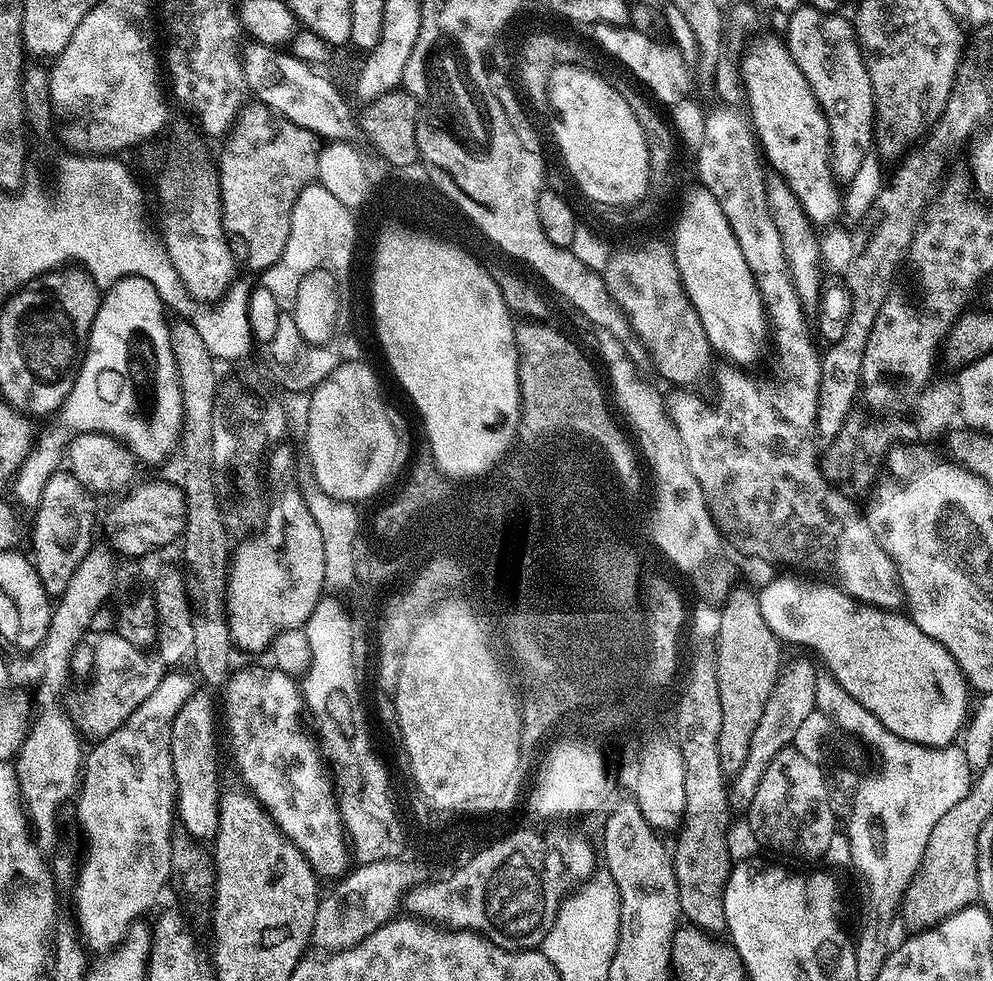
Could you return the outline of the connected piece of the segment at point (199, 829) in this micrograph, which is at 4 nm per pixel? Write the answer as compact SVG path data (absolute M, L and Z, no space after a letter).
M204 690L193 691L192 697L184 703L182 710L174 718L174 726L170 730L170 754L174 762L174 778L176 779L176 811L179 823L189 837L208 841L215 837L220 813L218 783L216 784L216 724L212 721L212 700Z

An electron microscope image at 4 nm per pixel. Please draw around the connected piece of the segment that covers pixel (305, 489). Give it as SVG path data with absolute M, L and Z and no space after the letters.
M300 448L296 453L295 478L298 480L298 486L302 491L303 501L310 509L318 530L322 530L324 570L323 580L325 587L332 590L344 590L356 581L353 571L355 565L355 545L358 541L358 530L360 528L360 518L355 510L357 508L351 501L331 498L326 494L315 477L314 466L311 465L310 454L306 448Z

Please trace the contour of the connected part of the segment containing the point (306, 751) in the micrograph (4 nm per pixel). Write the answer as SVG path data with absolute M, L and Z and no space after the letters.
M256 664L253 668L237 667L232 675L228 677L228 682L222 689L222 695L224 695L225 698L224 710L228 714L228 728L232 734L232 748L236 751L236 764L244 774L244 777L242 777L243 781L251 791L255 792L256 797L258 797L260 803L267 808L268 813L272 816L273 820L275 820L276 825L300 847L300 851L303 852L305 858L311 862L312 867L316 869L317 873L319 873L321 877L339 877L341 873L345 871L344 863L347 862L348 856L350 860L350 848L346 843L346 829L340 821L340 813L337 810L336 798L333 795L333 785L326 779L326 766L322 761L321 752L318 749L317 743L313 740L313 737L311 735L308 737L300 726L300 710L302 714L301 687L291 675L288 675L283 670L273 666L263 668L262 665Z

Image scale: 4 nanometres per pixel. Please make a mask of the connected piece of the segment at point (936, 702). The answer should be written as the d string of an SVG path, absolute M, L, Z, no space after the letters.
M792 574L784 575L788 576L770 581L758 592L762 616L781 642L788 643L789 640L792 644L813 648L824 659L823 667L832 673L832 677L849 694L858 698L858 702L869 708L888 730L902 739L925 744L927 748L946 748L957 743L969 719L970 684L960 664L947 649L930 638L930 634L922 634L916 623L899 611L861 604L832 582L811 584L808 580L795 580Z

